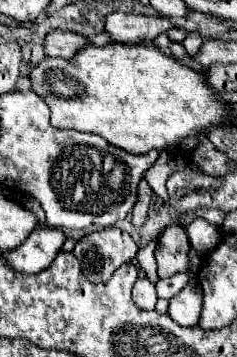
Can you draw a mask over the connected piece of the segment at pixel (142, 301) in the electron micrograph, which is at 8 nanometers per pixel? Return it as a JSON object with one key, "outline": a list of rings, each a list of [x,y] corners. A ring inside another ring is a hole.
{"outline":[[[139,278],[135,282],[135,286],[133,286],[133,302],[143,310],[155,310],[157,294],[155,294],[155,286],[147,278]]]}

